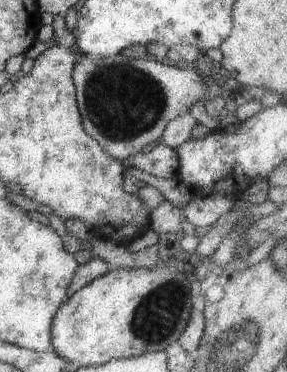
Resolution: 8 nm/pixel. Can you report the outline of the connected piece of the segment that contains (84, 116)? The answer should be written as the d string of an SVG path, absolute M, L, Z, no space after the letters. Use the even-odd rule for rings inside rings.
M117 53L115 56L88 58L78 55L71 71L72 84L75 87L75 100L80 114L82 129L101 148L116 160L124 160L144 146L157 143L161 139L164 126L189 111L190 106L206 94L206 84L193 66L178 66L151 56L145 58L127 58Z

